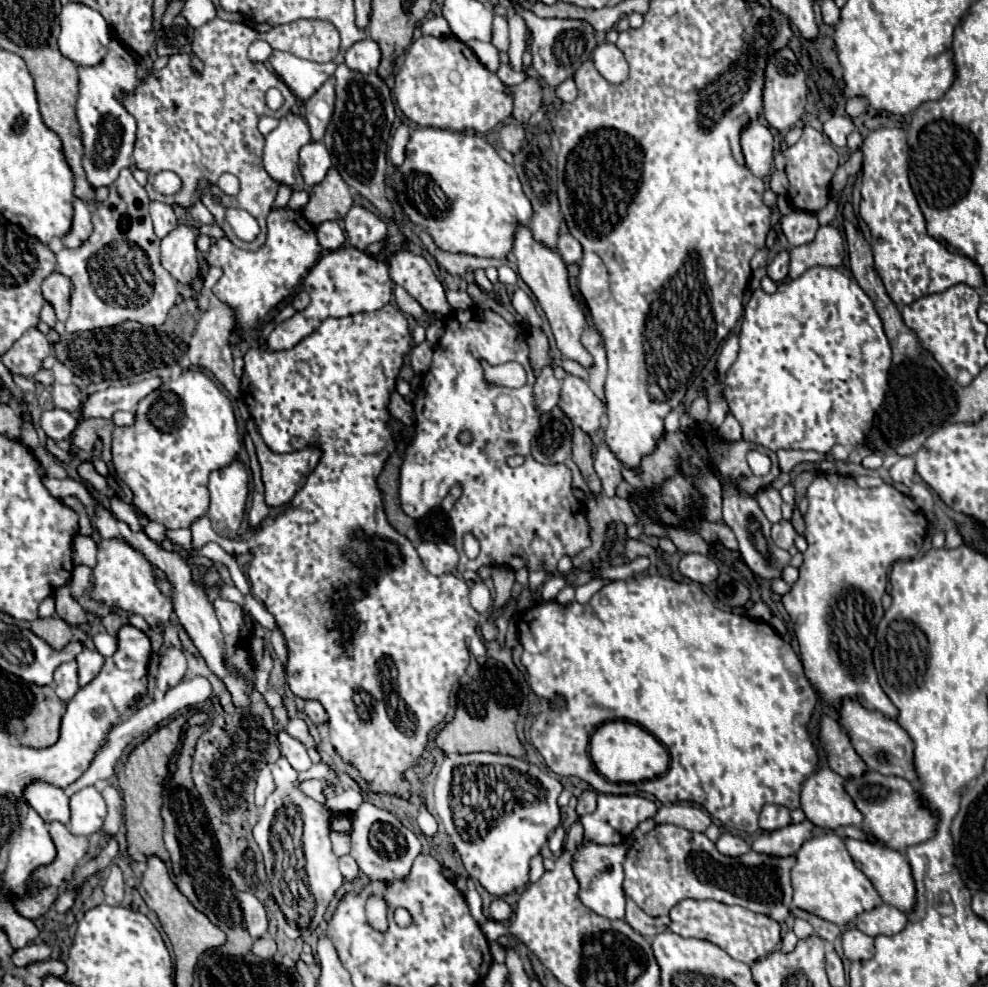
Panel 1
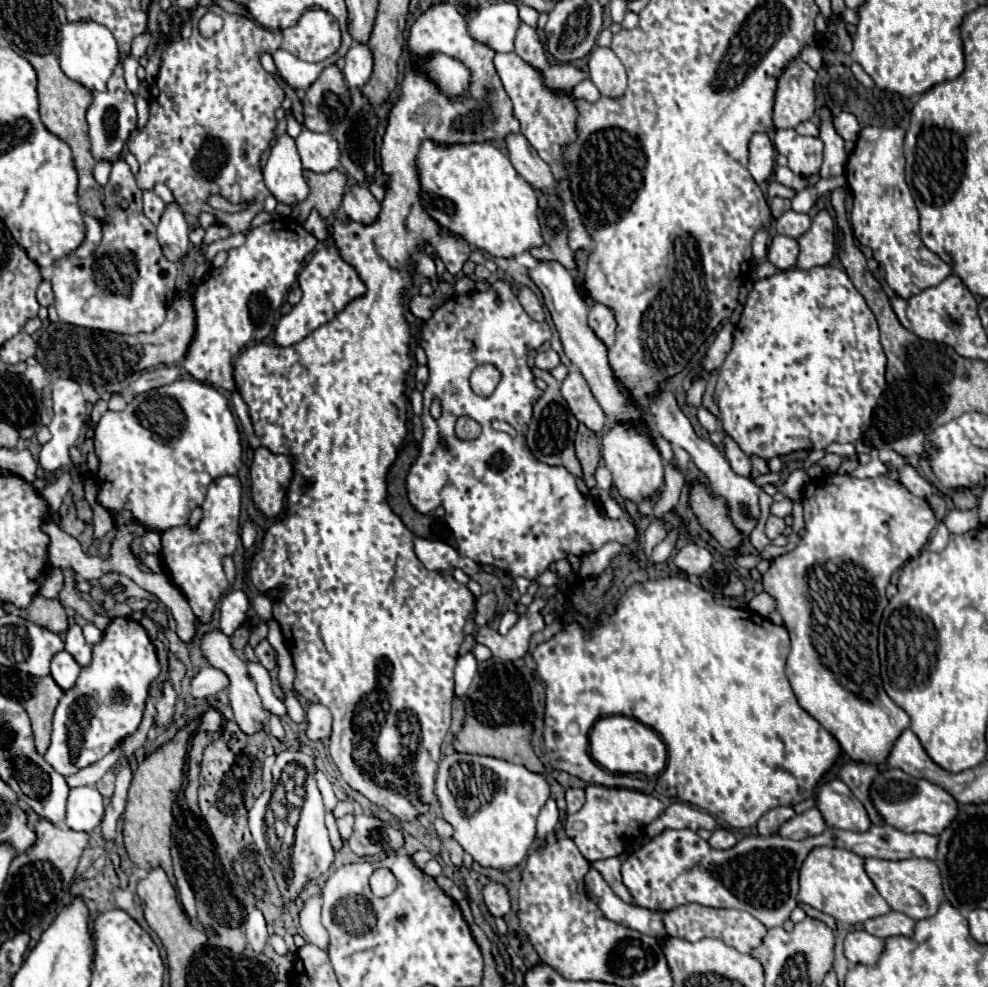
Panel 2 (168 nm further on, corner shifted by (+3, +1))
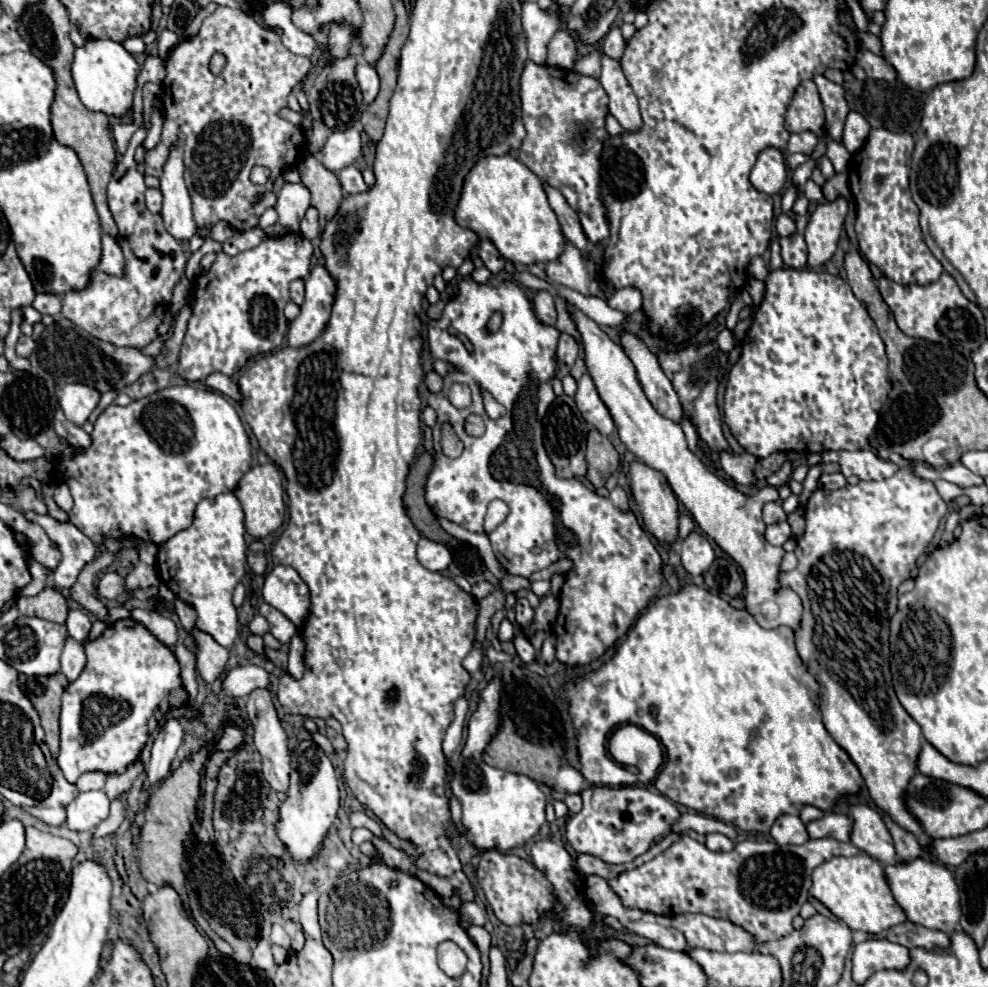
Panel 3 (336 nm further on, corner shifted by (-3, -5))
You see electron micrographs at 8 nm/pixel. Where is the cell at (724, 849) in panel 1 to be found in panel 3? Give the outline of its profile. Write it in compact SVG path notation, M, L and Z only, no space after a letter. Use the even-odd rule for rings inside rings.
M709 834L705 846L709 850L713 850L713 852L729 852L729 850L733 850L735 844L727 836L723 836L723 834Z

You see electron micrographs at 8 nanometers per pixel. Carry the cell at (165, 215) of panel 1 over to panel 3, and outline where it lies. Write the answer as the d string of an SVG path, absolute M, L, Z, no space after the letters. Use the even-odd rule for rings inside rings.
M147 188L147 192L145 192L145 200L147 200L147 208L149 208L149 212L153 212L153 214L161 214L163 196L161 196L159 190Z

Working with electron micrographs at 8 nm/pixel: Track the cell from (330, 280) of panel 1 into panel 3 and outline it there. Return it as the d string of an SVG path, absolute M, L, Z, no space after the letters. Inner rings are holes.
M315 266L305 278L305 290L307 296L301 306L301 314L289 322L287 342L293 348L311 344L327 326L337 294L337 280L325 266Z

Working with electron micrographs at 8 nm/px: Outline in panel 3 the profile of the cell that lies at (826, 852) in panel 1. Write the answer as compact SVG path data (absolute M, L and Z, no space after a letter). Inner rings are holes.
M857 854L851 858L837 856L819 864L813 870L813 886L809 894L819 902L823 902L831 910L831 914L837 916L841 922L845 922L851 930L881 934L891 926L905 922L903 910L893 900L891 890L885 882L881 864L867 854Z

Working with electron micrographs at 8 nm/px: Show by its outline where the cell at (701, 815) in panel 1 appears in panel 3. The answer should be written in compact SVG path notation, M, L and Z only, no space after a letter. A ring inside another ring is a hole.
M685 812L679 816L679 820L673 824L671 832L677 832L677 834L687 834L689 830L695 830L699 834L713 834L713 832L719 832L719 834L725 834L727 838L735 838L735 828L731 824L725 824L717 818L711 818L711 816L705 816L705 814L697 814L697 812Z

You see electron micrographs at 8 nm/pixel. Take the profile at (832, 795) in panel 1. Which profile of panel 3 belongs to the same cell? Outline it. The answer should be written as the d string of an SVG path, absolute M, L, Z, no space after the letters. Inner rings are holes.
M851 804L849 818L853 824L851 842L871 858L877 858L885 864L895 864L897 856L893 852L893 840L881 820L881 814L865 804Z

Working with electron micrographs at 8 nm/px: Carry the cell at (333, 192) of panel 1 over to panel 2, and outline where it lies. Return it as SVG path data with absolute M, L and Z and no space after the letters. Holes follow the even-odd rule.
M305 170L305 180L311 192L305 202L295 206L292 216L300 224L309 216L311 210L317 210L325 220L333 218L341 206L343 190L347 188L347 176L341 170L329 170L325 174Z

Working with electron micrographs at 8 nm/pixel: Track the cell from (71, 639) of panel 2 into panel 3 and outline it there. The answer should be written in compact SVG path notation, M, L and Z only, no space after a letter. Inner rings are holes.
M69 610L67 622L65 622L69 636L73 640L77 640L77 644L85 644L89 638L89 630L91 630L91 620L83 610Z

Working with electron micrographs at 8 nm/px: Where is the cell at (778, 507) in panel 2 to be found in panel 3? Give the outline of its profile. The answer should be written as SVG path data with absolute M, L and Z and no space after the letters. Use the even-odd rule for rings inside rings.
M769 502L763 506L763 520L765 524L775 524L775 522L781 522L781 520L787 520L783 508L779 506L779 502Z

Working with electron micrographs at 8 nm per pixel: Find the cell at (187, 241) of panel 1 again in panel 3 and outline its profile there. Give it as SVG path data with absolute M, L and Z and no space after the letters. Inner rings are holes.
M173 148L161 174L163 192L163 222L165 230L179 242L189 240L197 232L197 224L191 214L191 198L183 182L183 156L179 148Z

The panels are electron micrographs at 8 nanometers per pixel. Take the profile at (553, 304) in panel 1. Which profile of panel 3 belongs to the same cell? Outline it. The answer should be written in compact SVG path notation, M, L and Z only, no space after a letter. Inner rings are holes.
M565 302L571 320L575 322L581 344L585 352L585 366L591 374L595 388L609 408L613 422L617 426L621 442L627 446L629 452L633 452L641 462L647 466L659 470L667 482L671 484L675 496L685 504L697 526L715 540L715 544L727 552L741 568L743 568L747 612L761 624L763 628L777 628L777 626L789 626L797 628L799 618L803 612L801 598L789 590L781 588L777 582L779 574L779 562L785 554L783 548L773 546L765 540L765 522L761 516L761 508L779 498L777 488L765 486L757 494L743 494L731 486L727 486L723 480L719 480L715 474L711 474L703 462L687 448L685 434L679 424L663 418L655 412L655 408L649 404L641 382L637 380L637 372L633 368L633 362L621 346L617 346L595 320L585 316L577 306Z

